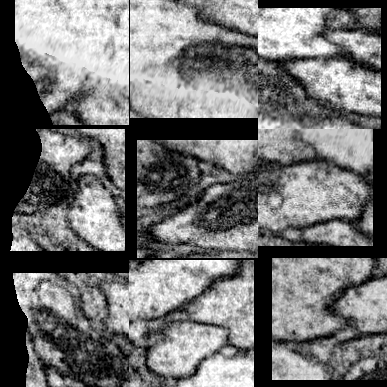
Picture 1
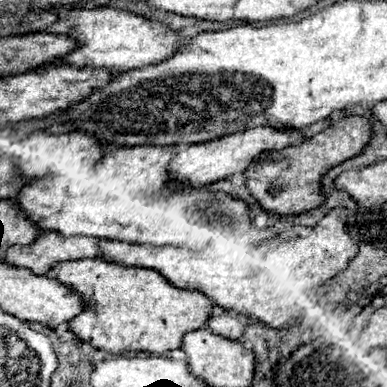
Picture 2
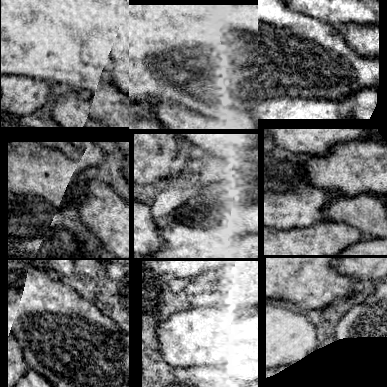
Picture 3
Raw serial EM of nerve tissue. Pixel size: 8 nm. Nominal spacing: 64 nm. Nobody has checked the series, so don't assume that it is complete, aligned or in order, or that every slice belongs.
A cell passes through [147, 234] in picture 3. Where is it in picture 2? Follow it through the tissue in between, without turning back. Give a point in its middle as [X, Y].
[309, 262]

